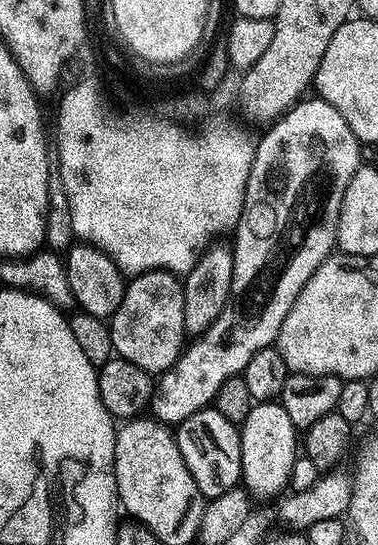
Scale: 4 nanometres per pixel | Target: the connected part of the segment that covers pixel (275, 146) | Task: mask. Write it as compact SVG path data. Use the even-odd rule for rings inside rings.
M308 97L297 103L265 131L268 132L261 137L260 143L255 144L238 231L264 243L265 249L276 255L288 254L284 259L284 268L263 267L260 263L244 268L248 259L244 256L243 245L235 242L231 244L234 277L226 309L222 309L218 321L214 321L185 346L176 364L155 380L150 415L159 424L181 423L186 421L186 417L209 406L226 380L235 379L243 373L250 357L254 357L258 349L273 346L282 329L282 321L286 321L286 313L290 313L298 293L302 293L306 281L310 281L312 274L337 250L336 230L340 220L342 197L346 193L346 185L350 185L354 173L362 165L360 138L352 132L350 125L346 125L346 117L342 117L342 113L334 109L334 105L319 97Z

